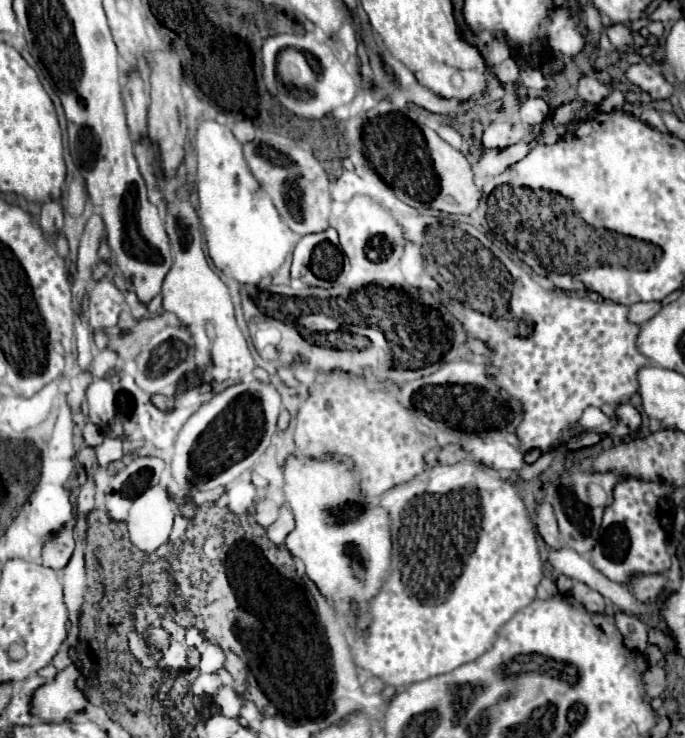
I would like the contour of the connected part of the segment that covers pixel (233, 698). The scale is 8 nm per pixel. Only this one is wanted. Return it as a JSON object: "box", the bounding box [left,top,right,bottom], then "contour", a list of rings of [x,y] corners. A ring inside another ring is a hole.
{"box":[218,688,242,718],"contour":[[[226,688],[224,694],[222,694],[222,704],[218,706],[218,712],[224,714],[224,716],[230,716],[230,718],[236,718],[240,714],[240,708],[242,708],[242,698],[232,690],[232,688]]]}

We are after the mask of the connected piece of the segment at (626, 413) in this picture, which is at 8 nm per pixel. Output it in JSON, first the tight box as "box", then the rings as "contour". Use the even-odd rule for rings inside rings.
{"box":[616,402,640,430],"contour":[[[622,402],[620,406],[616,406],[616,416],[620,422],[626,422],[626,426],[630,426],[632,430],[640,430],[640,414],[630,402]]]}

